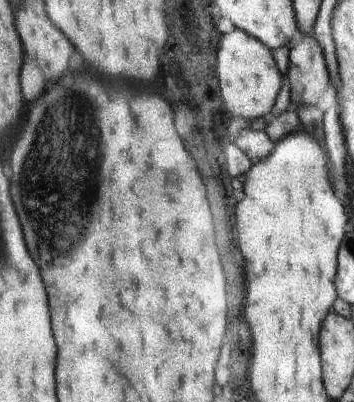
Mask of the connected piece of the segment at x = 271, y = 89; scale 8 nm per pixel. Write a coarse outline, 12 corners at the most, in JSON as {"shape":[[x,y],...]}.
{"shape":[[236,28],[222,35],[226,108],[271,117],[285,76],[269,45]]}

